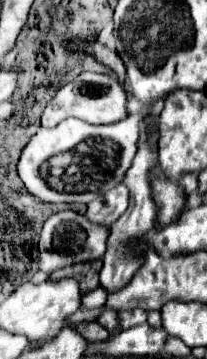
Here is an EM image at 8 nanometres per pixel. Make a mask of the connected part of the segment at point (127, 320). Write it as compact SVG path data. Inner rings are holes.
M137 308L137 310L123 310L123 312L119 312L119 330L117 332L125 330L125 328L133 328L135 324L141 324L145 320L147 320L147 312L141 310L141 308Z

